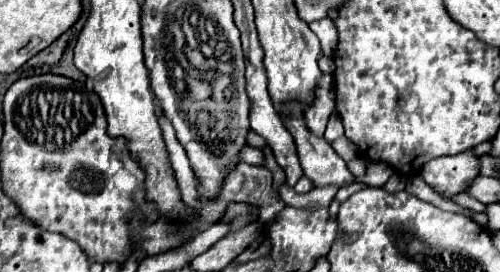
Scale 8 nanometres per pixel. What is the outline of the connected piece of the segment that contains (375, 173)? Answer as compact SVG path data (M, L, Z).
M376 162L376 164L370 164L370 166L368 166L364 178L356 178L356 180L358 180L358 182L366 182L368 186L382 186L392 174L394 174L394 170L392 170L390 164L386 164L386 162Z

